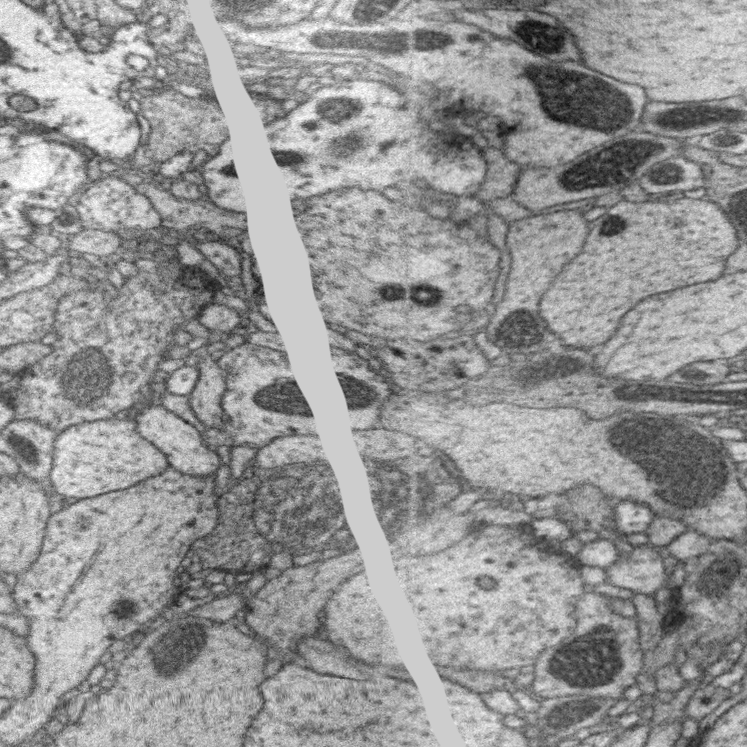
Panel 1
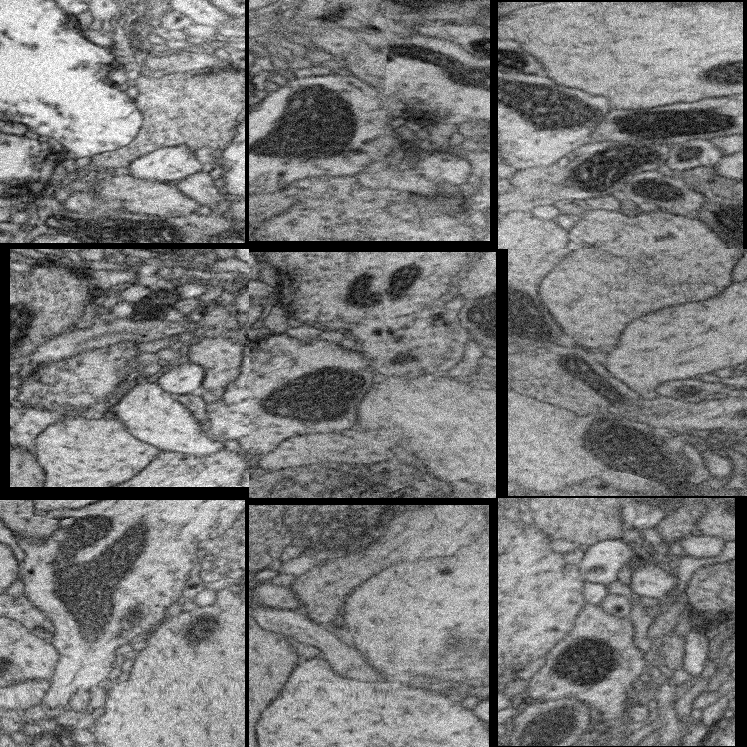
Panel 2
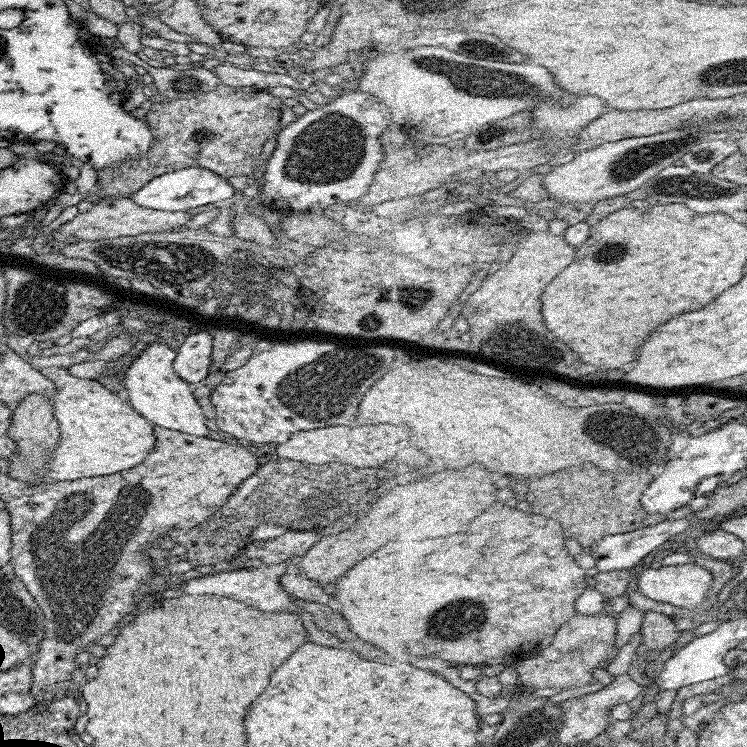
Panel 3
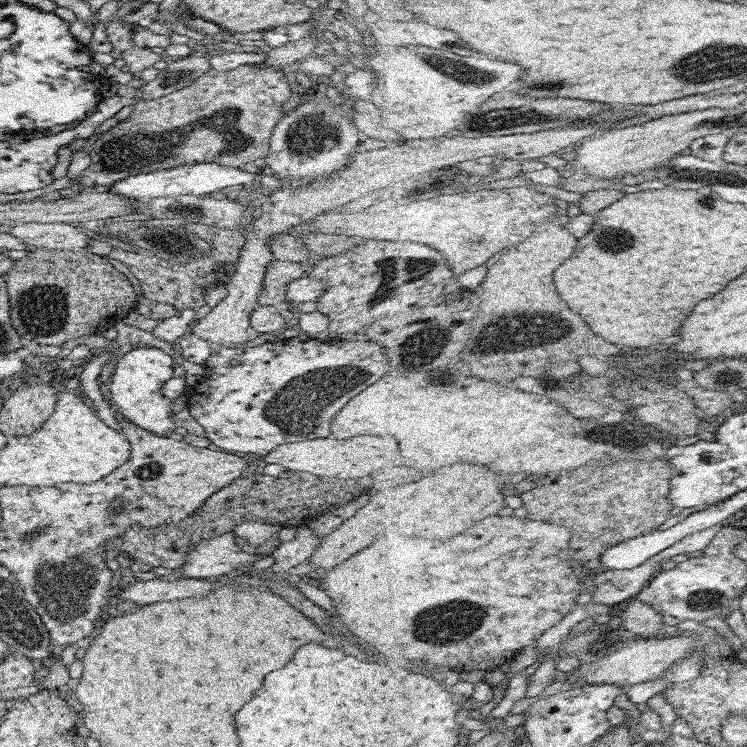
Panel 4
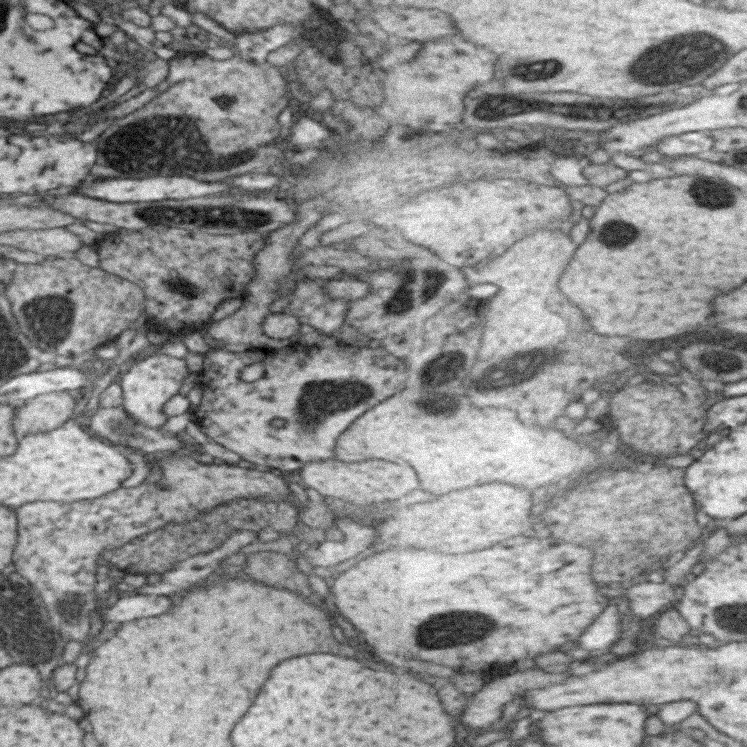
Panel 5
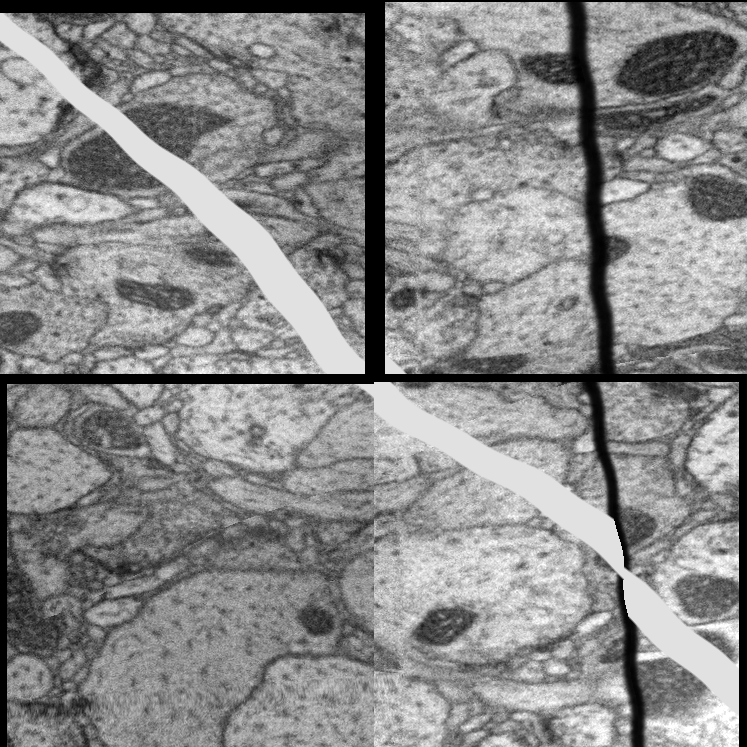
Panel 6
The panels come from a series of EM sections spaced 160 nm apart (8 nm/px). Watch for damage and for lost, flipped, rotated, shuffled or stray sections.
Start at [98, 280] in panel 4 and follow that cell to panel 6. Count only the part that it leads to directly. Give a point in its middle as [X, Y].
[27, 321]

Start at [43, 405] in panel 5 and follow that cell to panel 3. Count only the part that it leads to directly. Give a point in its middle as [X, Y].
[33, 423]

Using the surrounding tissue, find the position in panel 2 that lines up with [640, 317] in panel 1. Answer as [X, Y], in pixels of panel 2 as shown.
[631, 329]

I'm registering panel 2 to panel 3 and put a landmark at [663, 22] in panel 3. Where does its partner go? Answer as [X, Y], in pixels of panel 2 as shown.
[642, 27]

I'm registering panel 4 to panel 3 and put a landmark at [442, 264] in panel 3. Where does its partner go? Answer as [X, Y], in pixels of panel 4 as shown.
[448, 239]

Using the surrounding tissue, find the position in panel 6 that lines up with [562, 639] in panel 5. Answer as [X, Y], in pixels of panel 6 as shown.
[555, 639]

